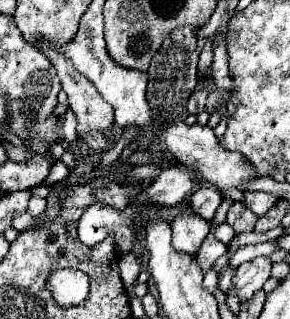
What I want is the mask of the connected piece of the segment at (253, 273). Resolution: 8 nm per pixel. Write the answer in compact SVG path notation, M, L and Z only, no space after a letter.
M255 257L249 263L241 263L233 277L233 291L237 293L239 301L251 299L257 291L261 291L263 283L271 277L271 259L269 257Z

